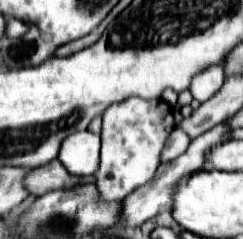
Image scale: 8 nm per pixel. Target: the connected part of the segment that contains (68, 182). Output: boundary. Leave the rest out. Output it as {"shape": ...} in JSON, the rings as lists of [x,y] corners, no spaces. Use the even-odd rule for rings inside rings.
{"shape":[[[51,160],[45,166],[33,168],[25,178],[25,186],[33,196],[43,196],[53,188],[75,188],[79,178],[65,172],[65,166],[59,160]]]}

